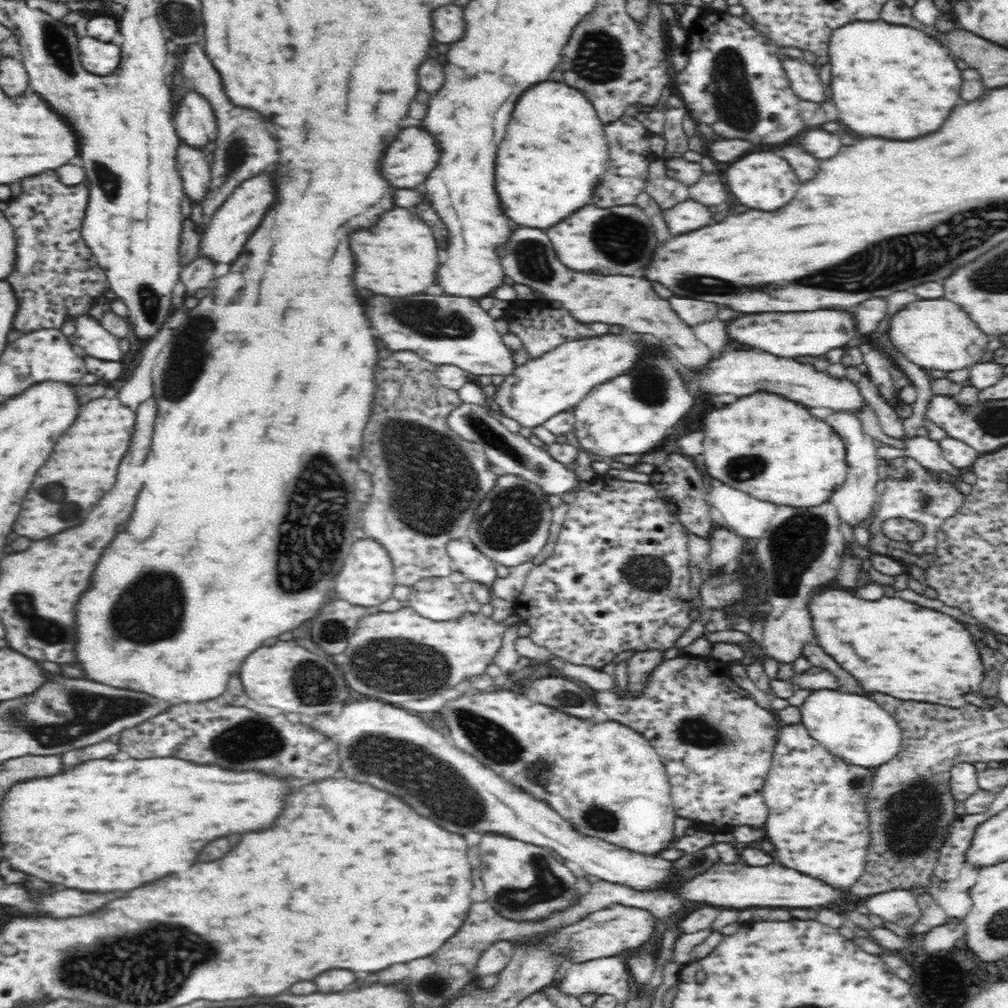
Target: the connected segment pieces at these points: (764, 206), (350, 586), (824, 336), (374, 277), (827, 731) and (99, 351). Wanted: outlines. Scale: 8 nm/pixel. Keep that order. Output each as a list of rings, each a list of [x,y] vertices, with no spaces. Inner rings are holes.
[[[754,152],[738,162],[734,162],[726,172],[726,184],[728,188],[732,186],[732,192],[736,198],[750,206],[750,208],[760,208],[760,210],[776,210],[786,206],[798,192],[800,180],[796,176],[796,171],[786,162],[785,158],[776,156],[774,152]]]
[[[368,539],[356,540],[351,546],[350,556],[346,558],[344,566],[335,578],[338,598],[366,608],[380,606],[386,600],[390,600],[397,585],[390,560],[388,552],[385,552],[385,548],[382,548],[380,543]]]
[[[840,310],[820,312],[788,312],[788,314],[764,314],[764,316],[742,316],[730,326],[730,336],[742,344],[768,350],[776,356],[822,356],[830,350],[847,350],[850,342],[860,336],[857,320],[852,314]]]
[[[392,208],[378,216],[370,228],[358,228],[348,236],[354,256],[354,284],[384,296],[410,296],[434,284],[438,246],[432,230],[406,208]]]
[[[819,690],[799,706],[803,725],[830,754],[854,767],[874,770],[895,759],[902,750],[903,734],[896,719],[876,704],[871,697],[862,697],[842,690]]]
[[[90,315],[80,317],[75,322],[76,330],[70,339],[74,346],[84,348],[88,356],[98,360],[122,361],[120,342],[104,329],[100,322]]]

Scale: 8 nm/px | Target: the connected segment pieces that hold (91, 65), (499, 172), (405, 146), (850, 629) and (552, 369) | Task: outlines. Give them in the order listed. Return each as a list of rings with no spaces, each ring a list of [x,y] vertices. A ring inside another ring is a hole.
[[[92,37],[80,40],[80,55],[86,71],[94,75],[112,75],[122,64],[122,47],[110,42],[100,42]]]
[[[542,82],[528,88],[514,108],[506,136],[500,144],[496,158],[496,188],[504,202],[508,216],[532,228],[548,228],[576,210],[592,204],[594,190],[604,174],[604,164],[609,158],[608,140],[604,136],[604,124],[596,116],[594,106],[586,96],[562,82]]]
[[[406,128],[400,130],[398,136],[388,144],[388,148],[384,150],[382,158],[380,158],[380,176],[386,180],[388,187],[396,189],[418,189],[424,184],[428,172],[432,172],[432,168],[436,166],[438,154],[434,140],[428,138],[424,132],[420,132],[420,128]]]
[[[826,590],[812,600],[812,614],[816,620],[816,636],[820,648],[834,656],[842,668],[858,678],[870,693],[885,692],[900,700],[915,700],[950,708],[966,706],[966,694],[978,692],[984,680],[984,660],[978,644],[964,624],[952,616],[922,608],[916,602],[884,596],[874,602],[858,600],[844,590]]]
[[[640,333],[633,334],[611,334],[592,336],[580,340],[568,341],[558,348],[543,354],[540,358],[532,359],[516,369],[515,375],[505,378],[495,394],[497,403],[503,414],[517,420],[521,426],[534,428],[543,425],[549,418],[556,416],[559,412],[572,409],[586,396],[594,387],[609,383],[611,380],[621,376],[629,375],[643,363],[644,359],[656,359],[656,356],[666,356],[666,350],[646,342]]]

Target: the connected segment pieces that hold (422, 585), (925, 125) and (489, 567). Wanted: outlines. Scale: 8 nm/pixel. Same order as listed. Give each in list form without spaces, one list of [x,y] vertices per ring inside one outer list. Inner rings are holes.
[[[449,577],[422,579],[411,588],[407,606],[433,621],[453,621],[467,612],[468,594],[463,593]]]
[[[882,20],[854,21],[829,36],[828,60],[832,66],[832,100],[842,122],[858,134],[888,140],[912,140],[938,130],[960,100],[960,70],[948,58],[948,50],[924,32]]]
[[[465,540],[448,543],[447,548],[456,571],[461,572],[471,583],[478,582],[486,586],[494,594],[494,583],[498,578],[496,562]]]

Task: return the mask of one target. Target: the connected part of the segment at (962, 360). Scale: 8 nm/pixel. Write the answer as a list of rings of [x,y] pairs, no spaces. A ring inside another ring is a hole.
[[[918,300],[908,304],[902,312],[890,320],[890,333],[894,346],[906,355],[908,360],[918,364],[923,369],[944,370],[954,372],[969,368],[984,358],[984,352],[968,352],[974,348],[988,346],[988,335],[979,330],[970,316],[959,304],[944,300]]]

